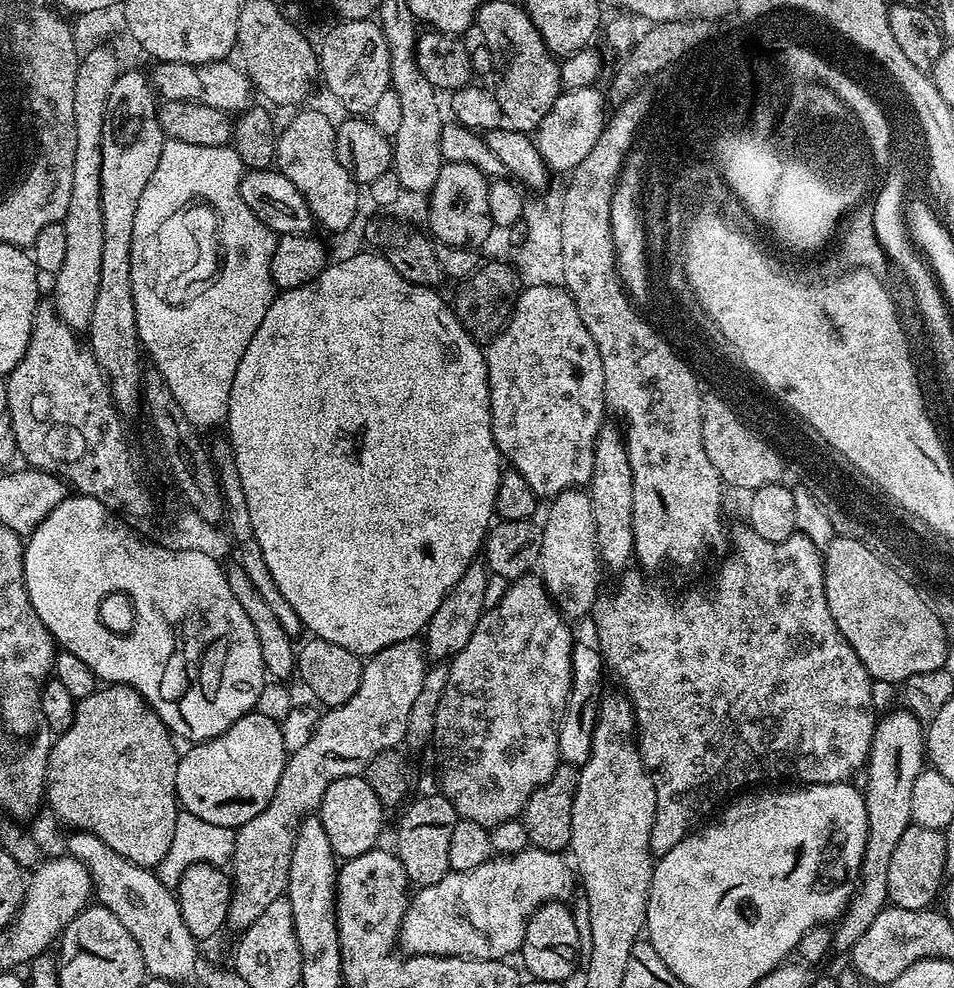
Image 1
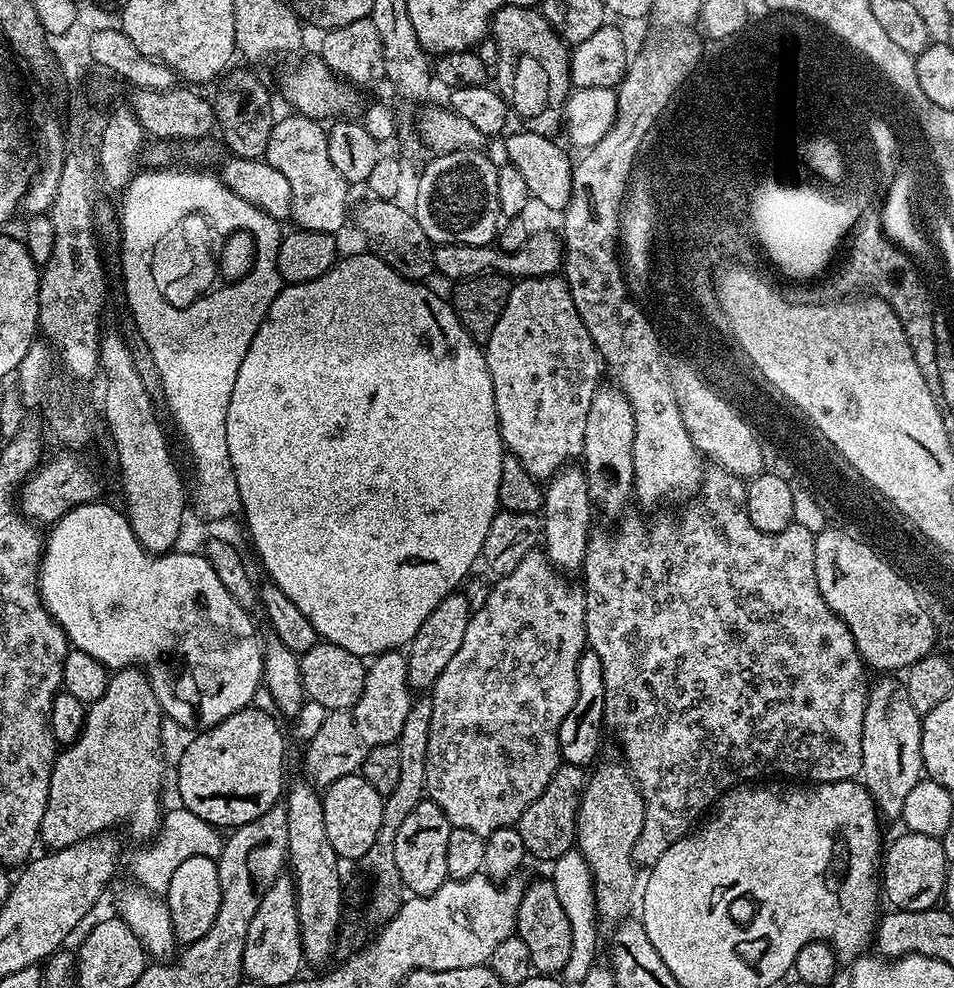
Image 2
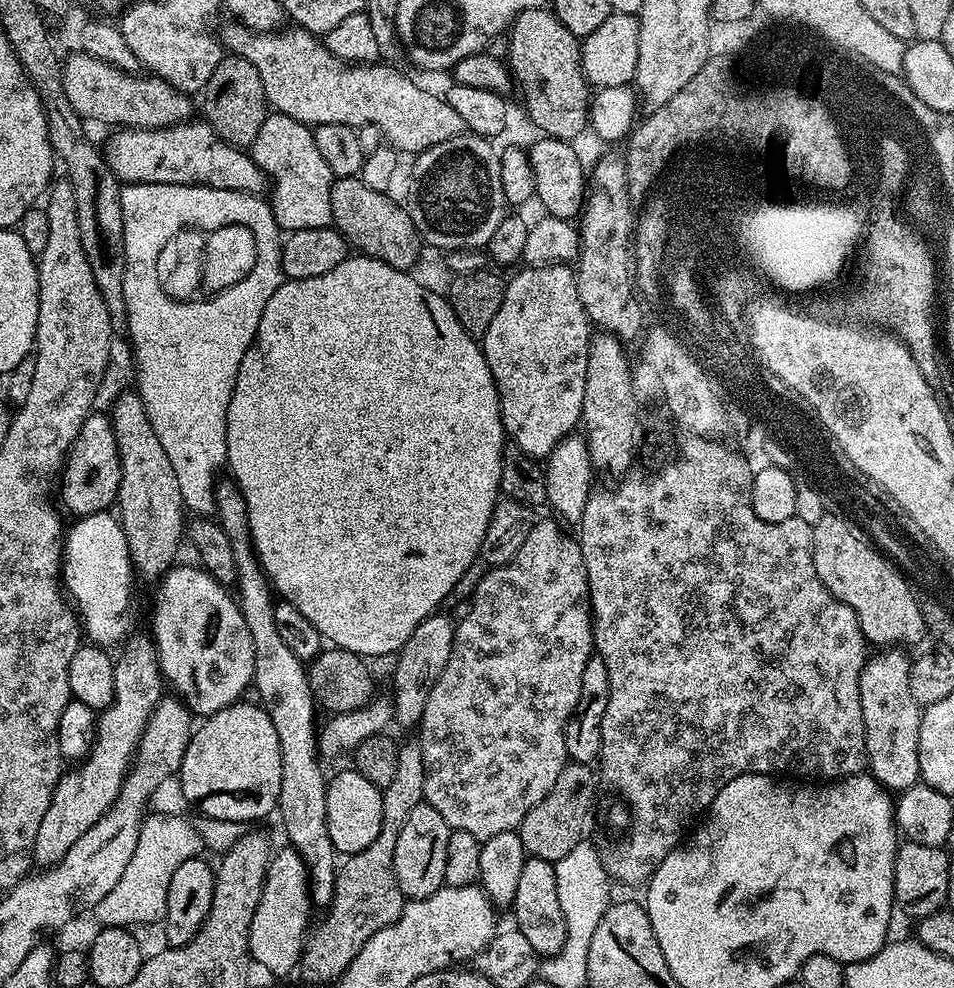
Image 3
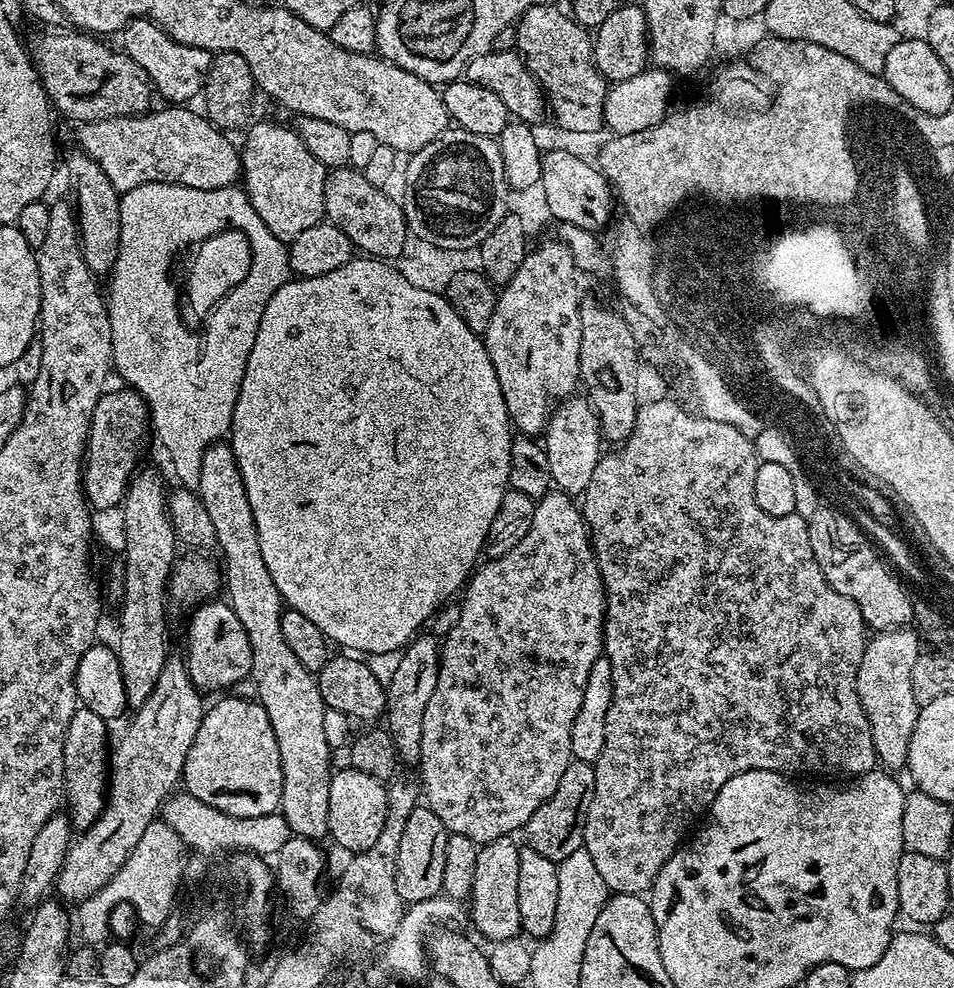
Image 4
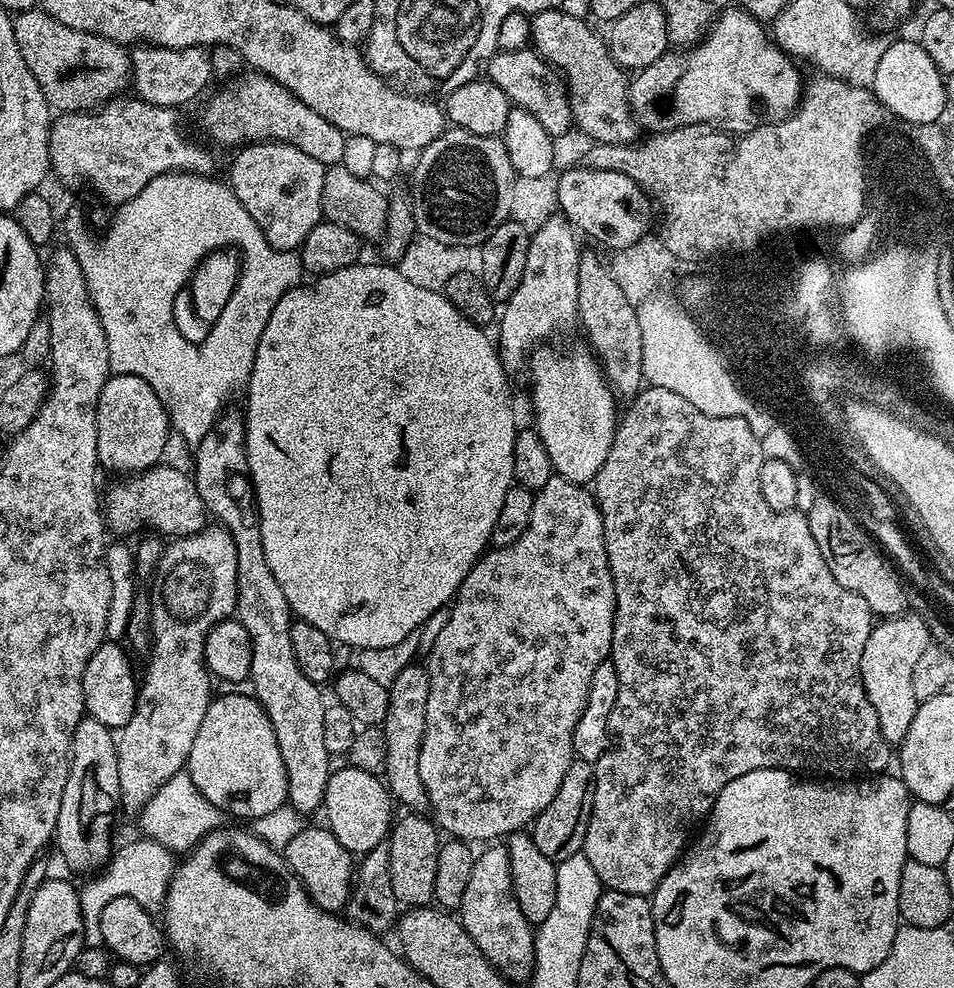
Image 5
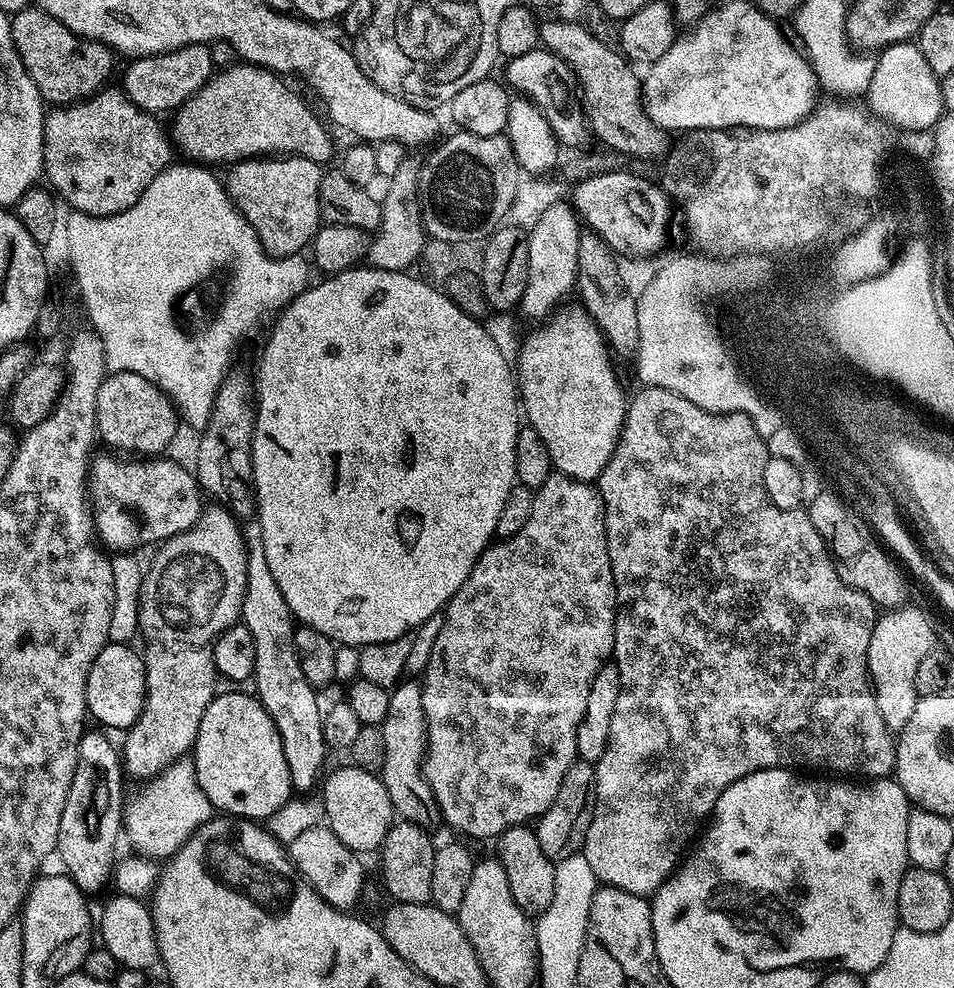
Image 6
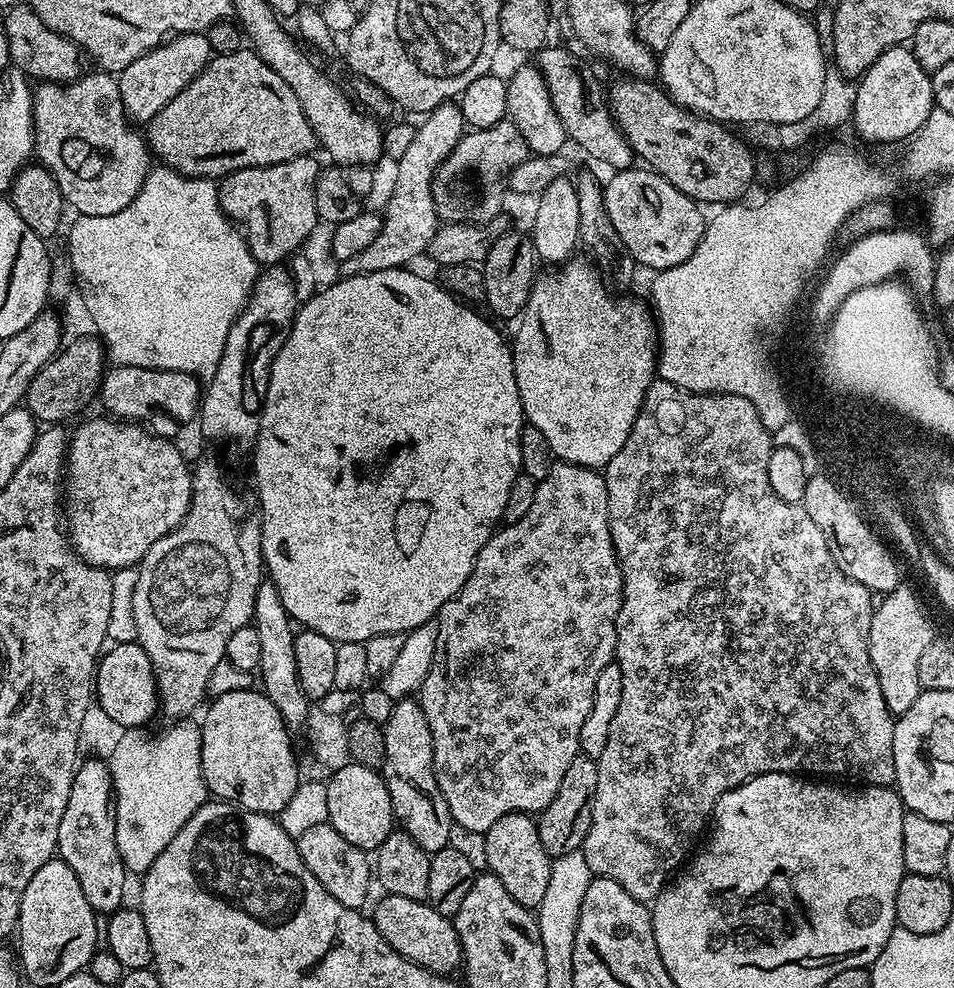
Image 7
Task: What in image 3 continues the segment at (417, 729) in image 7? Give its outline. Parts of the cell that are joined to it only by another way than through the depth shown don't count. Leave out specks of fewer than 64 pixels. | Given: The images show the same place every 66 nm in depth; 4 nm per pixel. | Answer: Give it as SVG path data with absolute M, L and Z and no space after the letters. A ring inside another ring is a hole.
M433 614L427 616L416 627L414 634L406 638L403 648L397 658L397 668L394 670L390 685L392 693L392 712L395 723L404 728L415 729L420 723L422 714L426 710L426 698L430 698L430 690L438 678L442 678L442 670L446 670L446 662L450 662L450 650L454 646L456 624L448 616Z

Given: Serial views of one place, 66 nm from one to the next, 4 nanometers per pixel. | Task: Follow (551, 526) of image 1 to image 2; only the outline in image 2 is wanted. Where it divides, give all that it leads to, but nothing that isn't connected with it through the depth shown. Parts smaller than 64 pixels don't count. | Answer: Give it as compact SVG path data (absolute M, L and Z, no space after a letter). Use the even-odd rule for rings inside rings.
M583 467L561 468L547 481L542 509L542 548L555 568L568 574L572 574L575 568L576 571L583 569L588 538L594 531L592 516L594 517L594 505Z

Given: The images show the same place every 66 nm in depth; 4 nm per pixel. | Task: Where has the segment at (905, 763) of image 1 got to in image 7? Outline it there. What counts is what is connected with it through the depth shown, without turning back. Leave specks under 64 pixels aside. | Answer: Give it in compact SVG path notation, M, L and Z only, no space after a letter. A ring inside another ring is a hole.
M896 593L887 603L880 600L875 605L870 622L870 638L868 639L870 662L876 671L878 686L882 686L882 698L886 698L886 706L892 711L893 717L900 716L906 710L910 710L910 706L914 706L914 702L920 697L922 689L918 682L918 662L924 644L928 643L928 637L928 624L924 623L924 618L912 597Z

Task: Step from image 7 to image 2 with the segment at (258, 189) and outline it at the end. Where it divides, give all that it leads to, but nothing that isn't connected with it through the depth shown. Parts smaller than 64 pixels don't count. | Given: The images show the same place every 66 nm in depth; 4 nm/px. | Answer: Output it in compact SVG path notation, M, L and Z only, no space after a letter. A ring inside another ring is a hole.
M287 115L273 123L263 159L274 166L274 170L282 170L286 177L292 199L291 219L296 220L297 229L339 233L348 210L350 185L334 170L334 162L330 162L325 125L308 116Z

